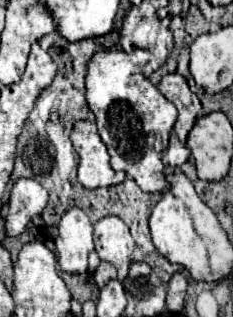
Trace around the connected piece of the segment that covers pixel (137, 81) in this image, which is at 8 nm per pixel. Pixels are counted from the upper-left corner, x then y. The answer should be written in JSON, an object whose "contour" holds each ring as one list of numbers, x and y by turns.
{"contour":[[121,49,95,53,87,67,87,103,97,117,99,135,109,149,111,167,131,175,143,191,157,193,167,187,161,151,165,149,169,131,177,119,177,109,141,73,141,67,149,58,150,53,141,49,132,53]]}

